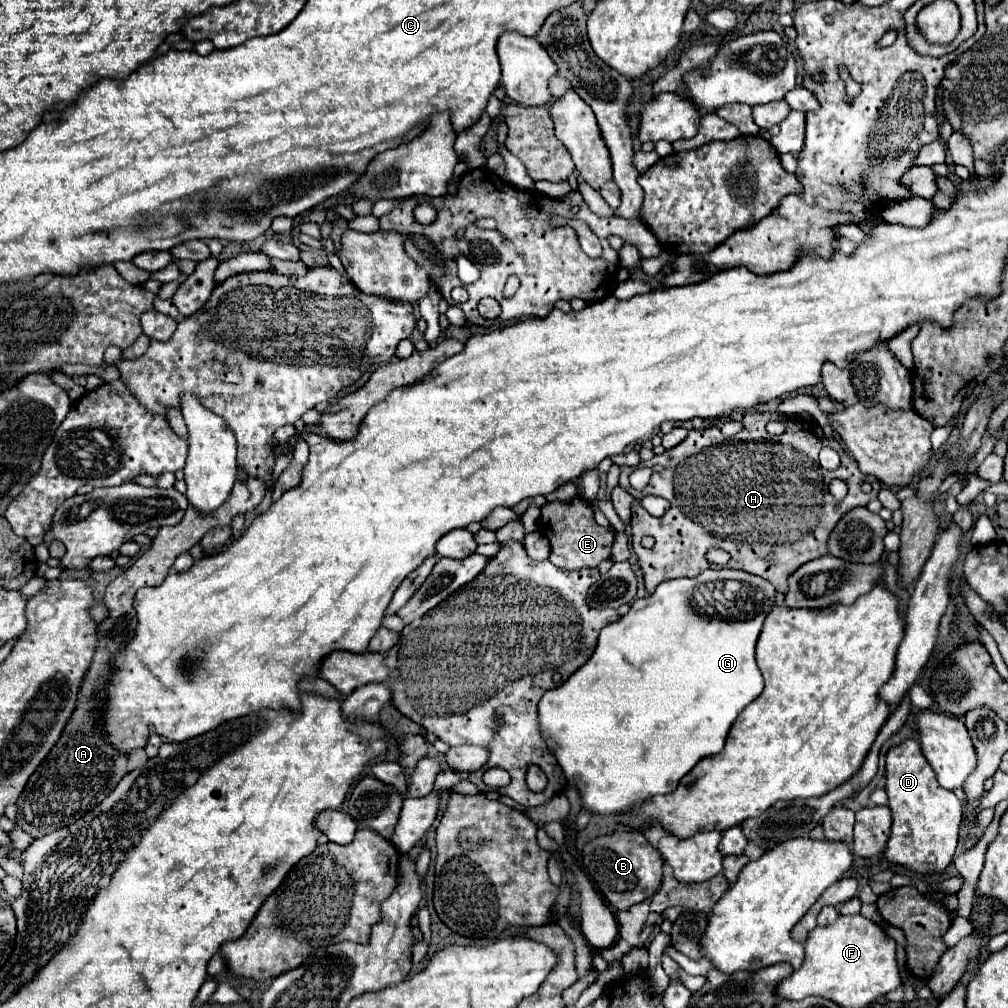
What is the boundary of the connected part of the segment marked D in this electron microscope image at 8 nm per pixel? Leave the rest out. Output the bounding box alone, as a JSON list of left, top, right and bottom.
[883,738,963,876]

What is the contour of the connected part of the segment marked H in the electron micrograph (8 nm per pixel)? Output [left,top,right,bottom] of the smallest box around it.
[621,410,881,594]

